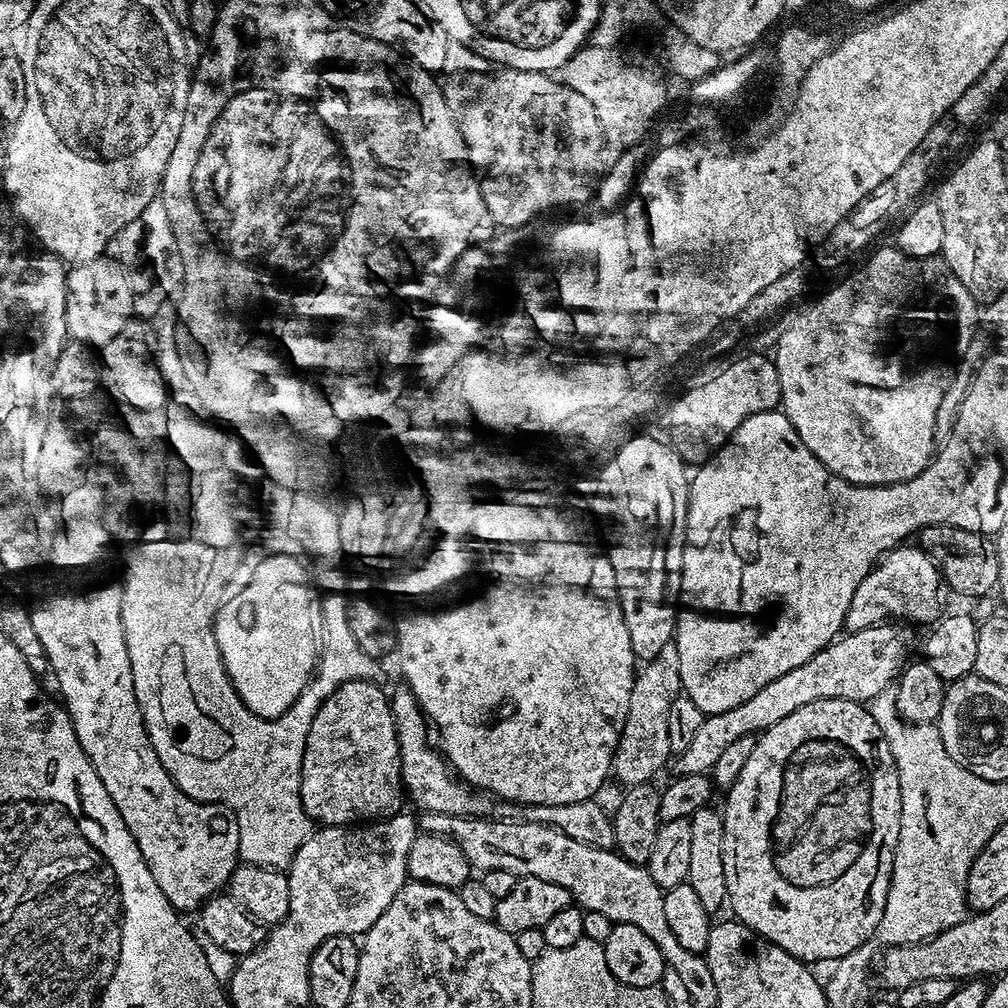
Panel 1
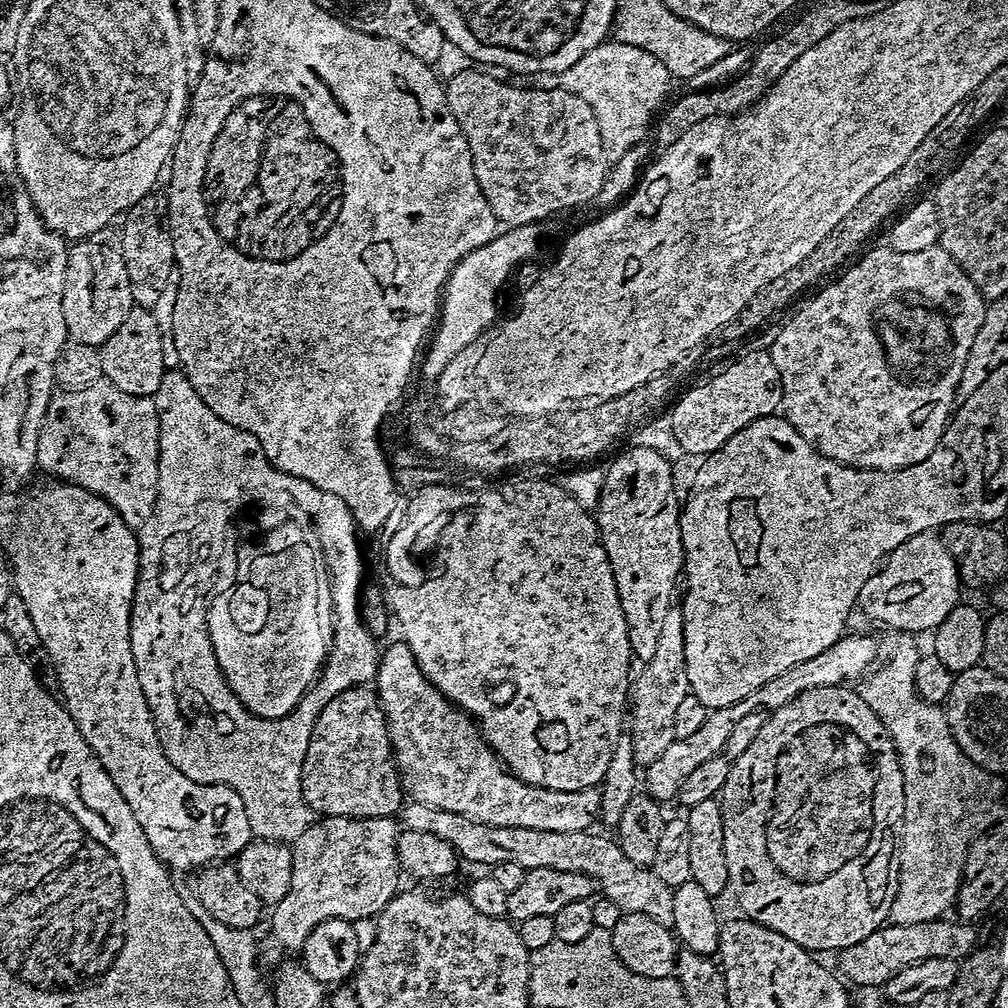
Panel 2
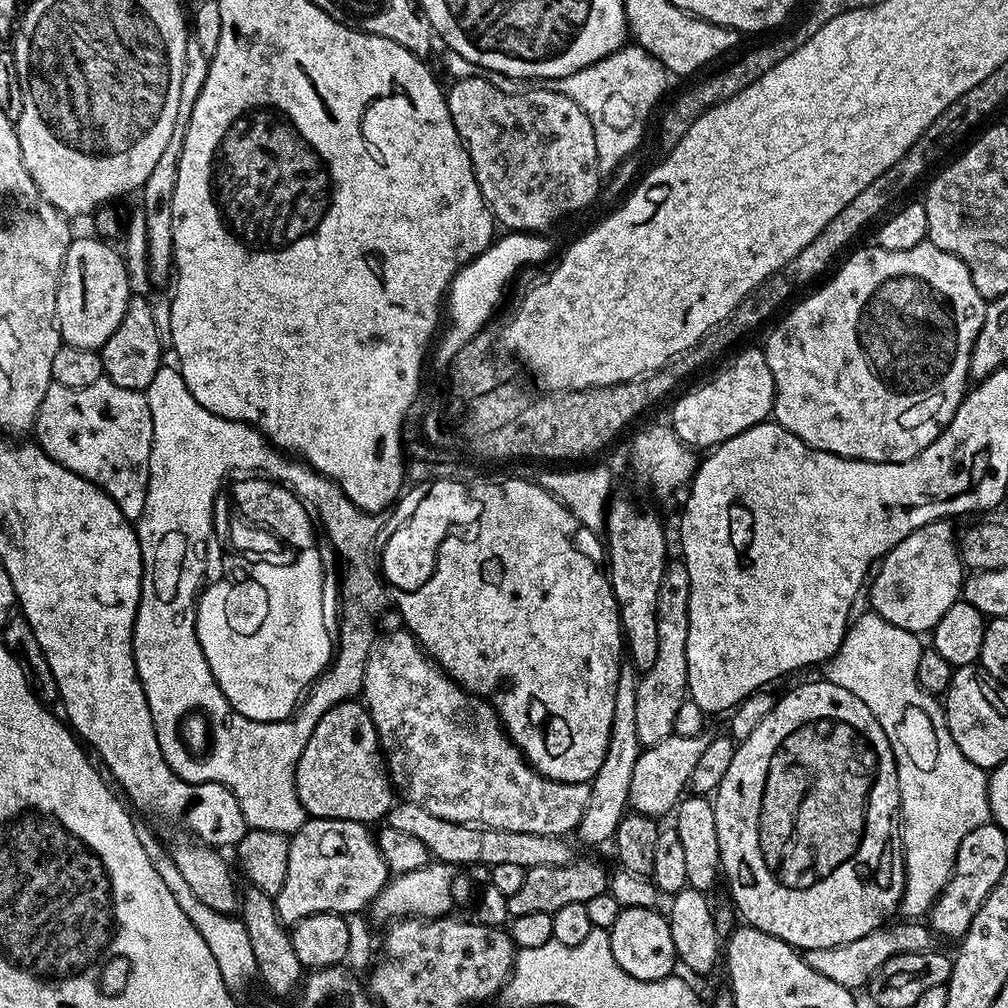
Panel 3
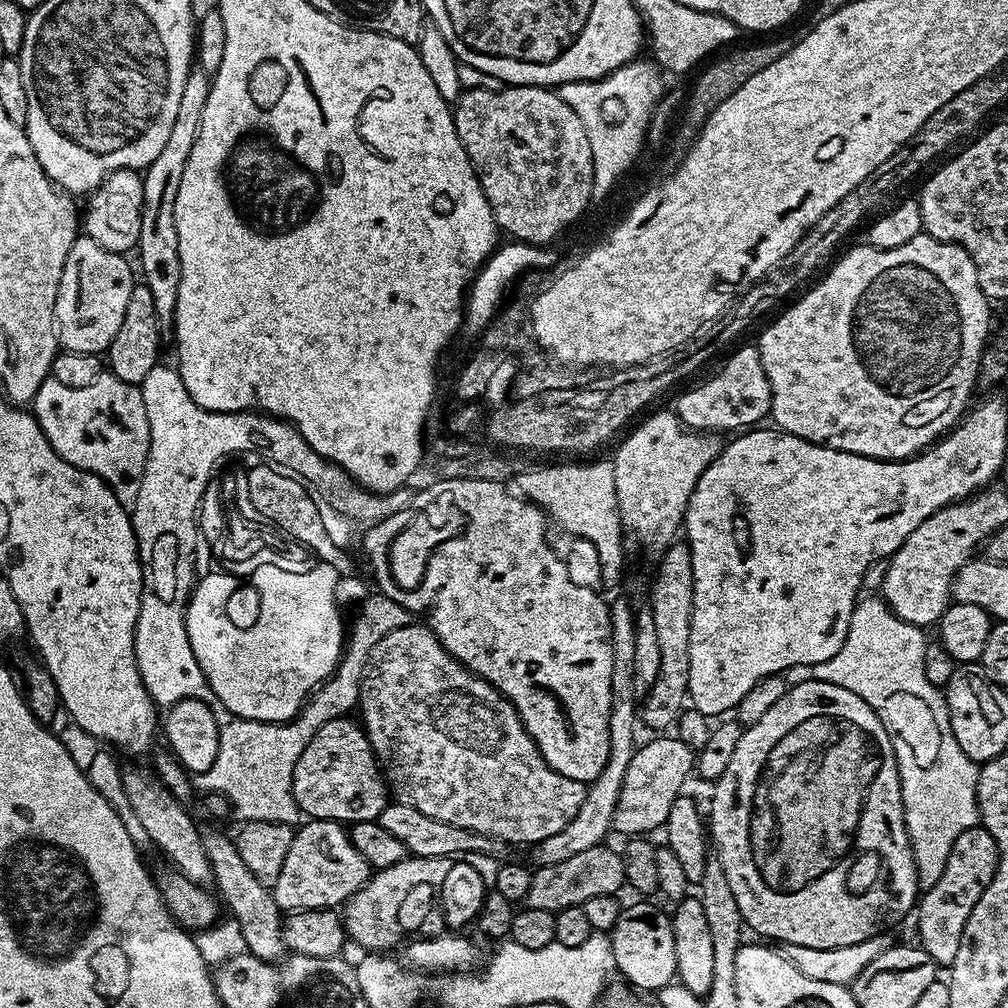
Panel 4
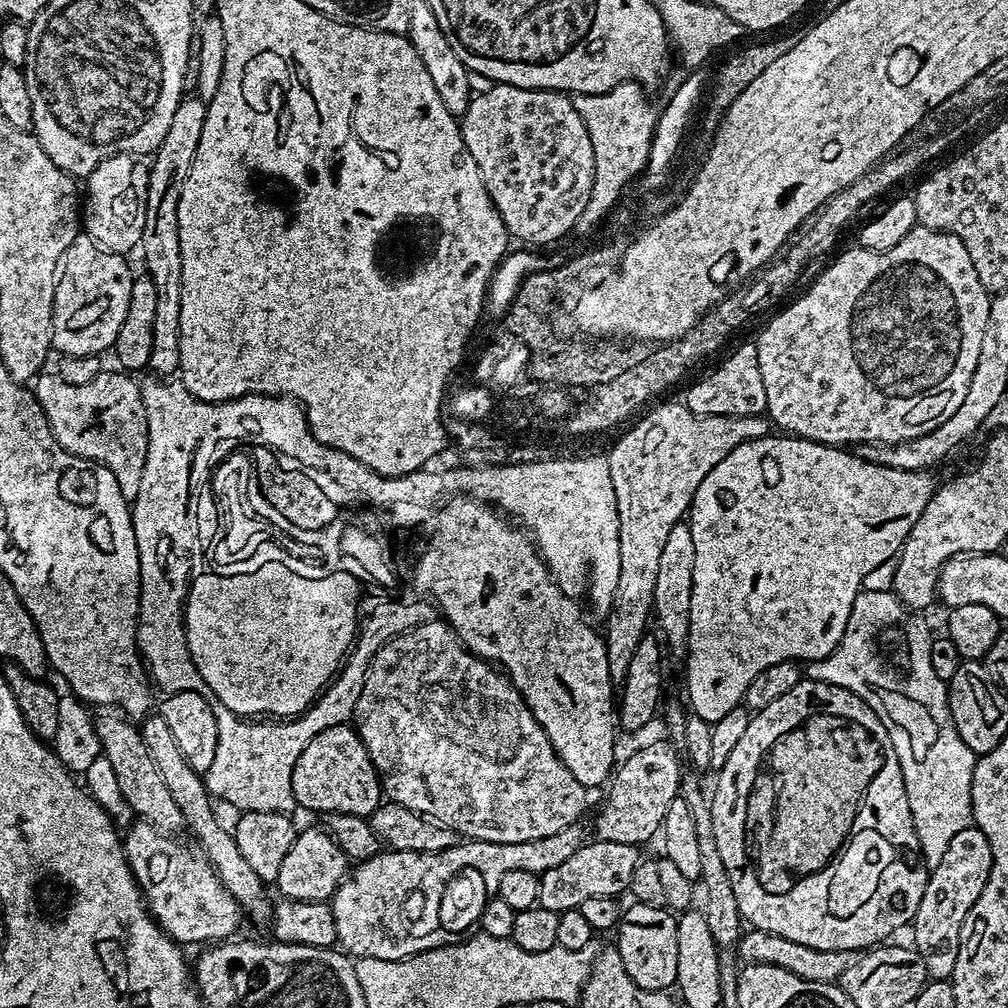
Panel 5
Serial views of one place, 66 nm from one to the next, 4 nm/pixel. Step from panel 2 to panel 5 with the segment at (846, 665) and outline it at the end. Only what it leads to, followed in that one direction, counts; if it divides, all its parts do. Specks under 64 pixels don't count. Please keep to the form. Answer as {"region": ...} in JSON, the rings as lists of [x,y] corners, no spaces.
{"region":[[[648,744],[626,757],[622,764],[623,760],[611,777],[612,789],[596,820],[600,831],[597,833],[602,840],[644,846],[655,832],[657,835],[663,829],[666,810],[670,810],[670,802],[678,799],[682,779],[680,756],[668,744]]]}

